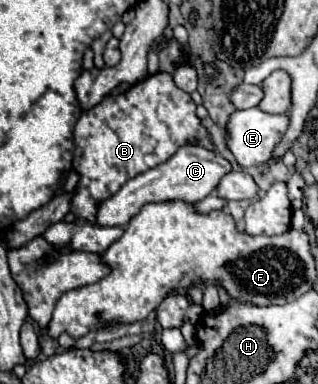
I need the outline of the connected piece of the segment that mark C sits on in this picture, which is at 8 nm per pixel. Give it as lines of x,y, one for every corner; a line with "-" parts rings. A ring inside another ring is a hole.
184,144
176,150
176,154
158,164
156,168
150,168
134,178
130,178
114,196
102,200
98,204
96,212
96,226
126,226
138,210
150,202
168,202
168,200
184,200
184,202
198,202
204,200
208,194
216,190
222,176
232,172
232,162
228,162
218,152
212,152
204,146
190,146

